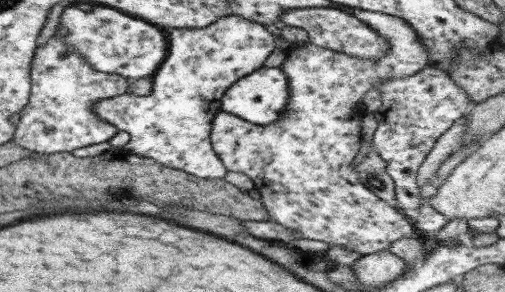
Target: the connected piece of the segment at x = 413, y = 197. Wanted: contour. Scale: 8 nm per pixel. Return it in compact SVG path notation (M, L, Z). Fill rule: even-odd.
M430 65L413 76L392 78L381 83L377 89L381 94L382 105L373 114L377 119L377 128L372 148L387 163L387 174L394 181L400 210L415 210L426 203L420 194L417 171L433 150L437 139L458 118L465 116L470 100L468 94L454 83L449 74Z

